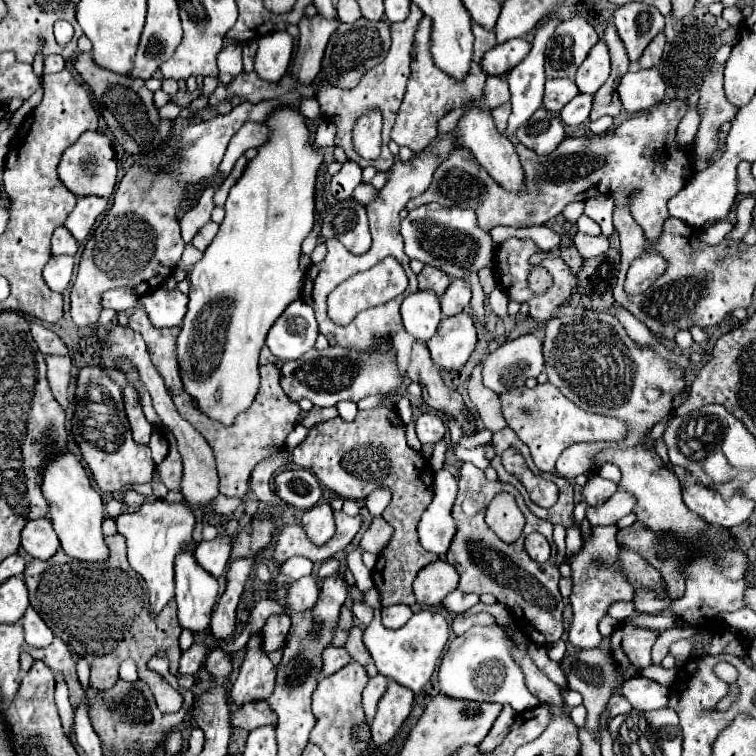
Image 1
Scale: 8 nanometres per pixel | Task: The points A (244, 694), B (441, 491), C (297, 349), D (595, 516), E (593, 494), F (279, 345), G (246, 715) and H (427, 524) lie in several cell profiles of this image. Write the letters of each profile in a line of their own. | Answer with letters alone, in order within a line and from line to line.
A
B H
C F
D
E
G

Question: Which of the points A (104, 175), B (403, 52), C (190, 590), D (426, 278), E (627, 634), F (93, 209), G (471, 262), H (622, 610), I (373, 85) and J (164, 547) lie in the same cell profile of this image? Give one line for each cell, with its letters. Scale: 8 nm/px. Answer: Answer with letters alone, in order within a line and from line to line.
A
B I
C
D
E
F
G
H
J

